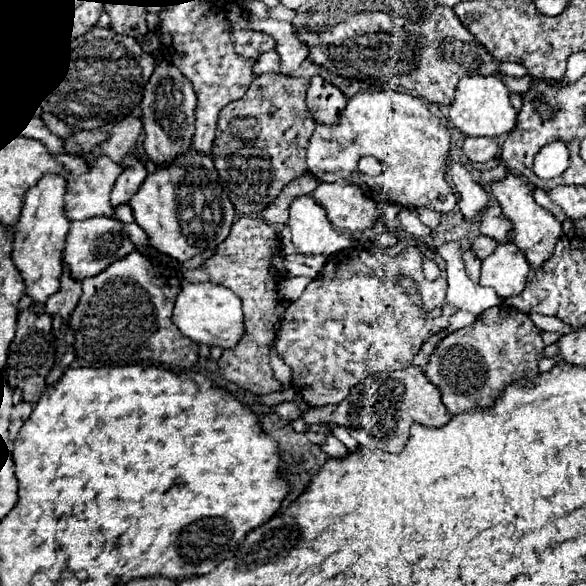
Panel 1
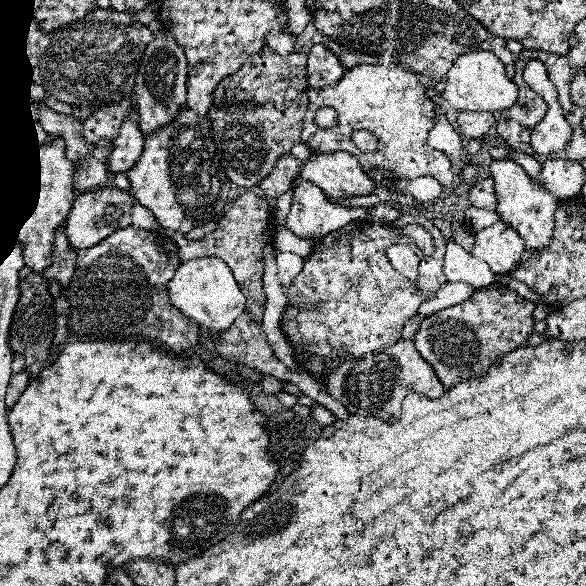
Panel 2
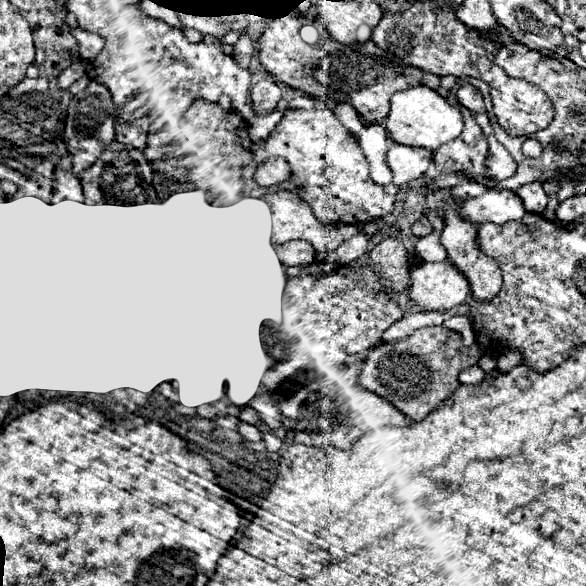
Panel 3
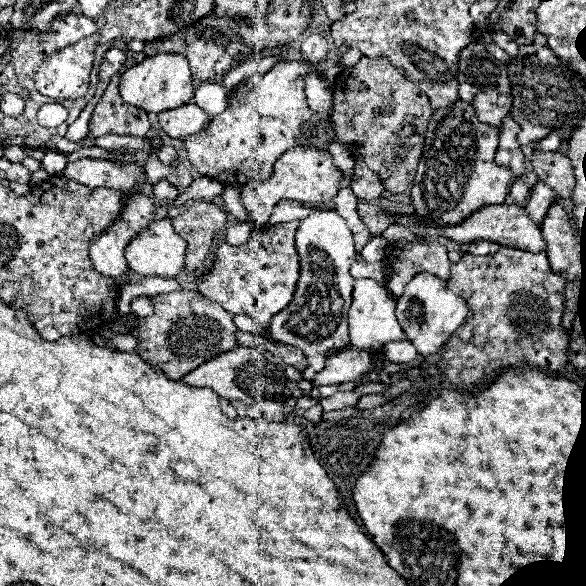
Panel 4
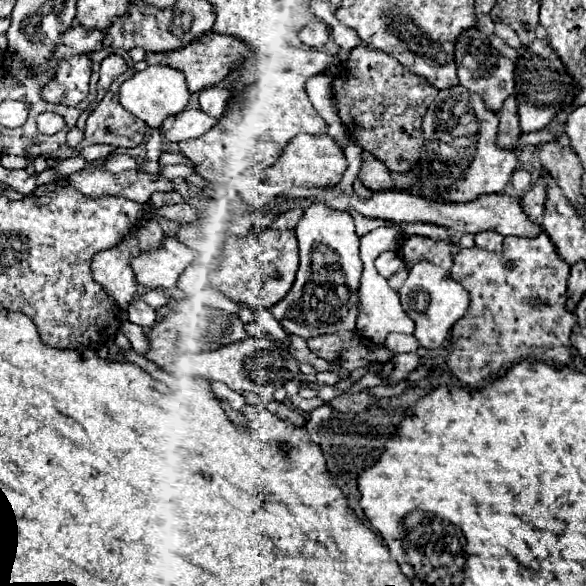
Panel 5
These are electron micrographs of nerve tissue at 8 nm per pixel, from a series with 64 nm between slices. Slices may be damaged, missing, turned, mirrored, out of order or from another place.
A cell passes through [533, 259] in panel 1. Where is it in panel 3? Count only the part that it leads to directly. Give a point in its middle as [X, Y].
[459, 235]

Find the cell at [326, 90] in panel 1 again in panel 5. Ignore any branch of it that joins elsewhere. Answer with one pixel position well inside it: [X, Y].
[315, 35]

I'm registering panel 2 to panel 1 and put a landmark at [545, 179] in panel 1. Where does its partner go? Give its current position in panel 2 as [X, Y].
[542, 154]

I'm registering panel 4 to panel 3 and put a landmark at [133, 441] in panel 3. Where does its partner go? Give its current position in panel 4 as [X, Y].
[451, 408]

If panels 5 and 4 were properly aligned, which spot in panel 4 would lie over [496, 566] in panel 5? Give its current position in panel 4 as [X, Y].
[494, 575]

